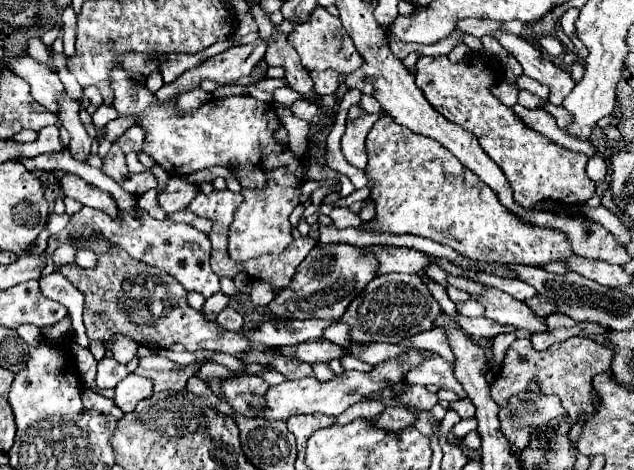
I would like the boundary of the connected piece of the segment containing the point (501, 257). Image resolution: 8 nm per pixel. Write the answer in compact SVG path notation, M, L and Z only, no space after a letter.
M382 116L372 126L366 136L366 152L366 176L370 184L376 184L370 194L376 202L376 220L364 222L362 230L366 232L416 234L452 246L466 258L502 264L542 266L572 254L570 242L562 232L524 224L500 204L492 188L480 178L468 186L464 164L454 154L448 154L440 142L414 134L390 116Z

